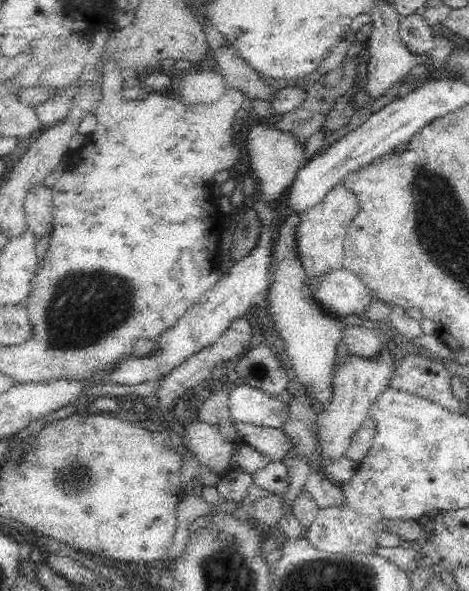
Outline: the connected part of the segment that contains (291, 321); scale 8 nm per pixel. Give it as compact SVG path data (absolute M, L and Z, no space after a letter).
M292 215L288 217L274 241L272 281L268 289L268 302L270 302L273 321L277 326L280 336L284 339L284 351L288 357L292 371L289 379L302 383L305 391L313 395L314 408L318 412L322 410L332 393L331 379L334 373L335 347L341 344L342 333L347 326L339 323L339 318L334 319L323 313L323 308L311 296L308 290L306 273L302 270L298 258L296 258L295 231L300 217Z

